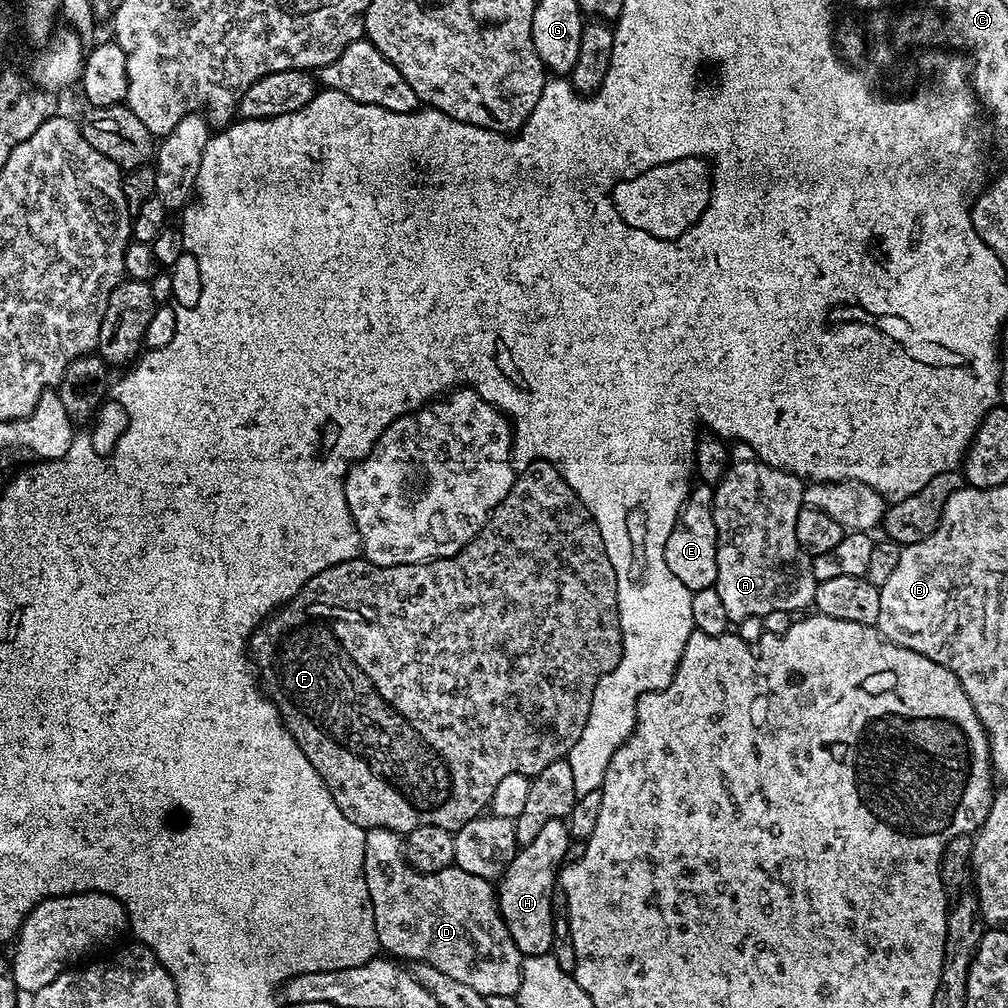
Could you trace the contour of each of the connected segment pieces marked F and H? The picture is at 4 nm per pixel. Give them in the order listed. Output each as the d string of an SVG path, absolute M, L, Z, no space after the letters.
M535 460L533 464L529 464L517 475L506 498L502 498L502 502L498 502L498 506L488 515L488 520L481 526L480 533L466 546L462 546L462 550L458 550L458 554L443 556L437 560L425 560L423 564L403 564L402 566L378 566L363 558L338 562L334 566L322 570L314 578L310 578L281 608L276 609L264 623L258 625L252 631L252 637L248 639L248 651L251 663L258 673L259 683L268 699L278 710L286 730L290 730L294 742L298 742L302 754L306 754L306 758L310 758L310 766L314 766L314 770L318 770L318 774L322 778L322 782L326 782L334 802L338 802L338 810L342 810L342 814L346 814L346 818L350 818L350 822L354 822L359 828L365 830L388 828L391 832L407 834L418 826L438 826L442 830L455 834L459 828L466 826L466 822L481 815L491 805L494 790L498 787L498 782L502 782L502 778L506 778L509 774L522 774L529 778L536 776L542 770L546 770L546 766L550 766L550 762L565 759L568 751L574 746L574 742L578 742L578 738L582 738L582 726L586 726L586 718L590 718L590 702L594 694L594 686L603 676L610 674L614 670L614 666L618 666L622 654L618 586L614 578L614 566L610 566L610 558L606 558L606 550L602 546L602 534L598 534L598 526L594 522L594 518L588 513L588 508L580 501L578 494L574 494L574 490L566 482L566 478L562 478L562 474L553 464L547 464L544 460Z
M564 820L546 822L546 826L542 826L538 838L534 838L534 842L523 845L517 851L516 857L512 859L503 876L499 877L498 903L500 913L510 930L510 938L514 938L514 946L518 946L521 957L551 953L552 941L556 939L552 925L552 892L558 886L558 873L569 855L569 853L567 854L568 844L570 845L570 837L567 823Z

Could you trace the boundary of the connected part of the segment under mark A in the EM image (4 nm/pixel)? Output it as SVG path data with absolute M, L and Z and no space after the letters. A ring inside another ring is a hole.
M737 443L731 449L730 456L729 466L725 470L725 474L720 482L715 485L715 492L713 494L713 520L714 525L717 526L717 580L714 587L718 592L718 597L722 598L723 609L726 610L729 621L752 620L755 616L772 616L775 612L796 612L799 608L806 607L807 604L809 607L815 601L818 582L814 578L812 556L804 552L802 546L799 545L798 537L795 533L795 522L804 504L805 485L800 477L795 476L792 472L783 472L766 462L762 462L756 456L756 451L749 444Z

